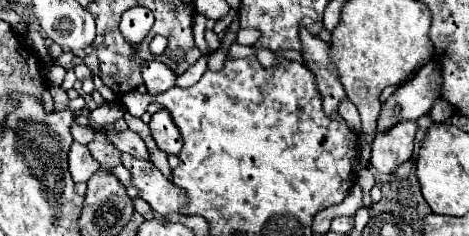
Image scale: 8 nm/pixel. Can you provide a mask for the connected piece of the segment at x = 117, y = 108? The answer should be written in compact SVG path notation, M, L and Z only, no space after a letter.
M105 103L103 107L97 107L95 111L91 111L89 115L89 127L93 129L103 129L107 125L113 125L117 119L123 117L123 105L121 103Z

